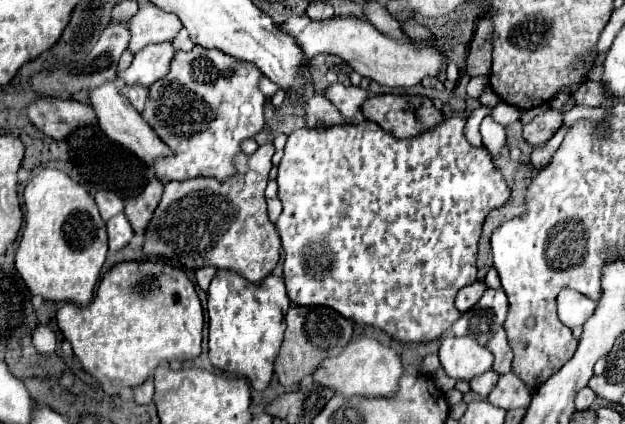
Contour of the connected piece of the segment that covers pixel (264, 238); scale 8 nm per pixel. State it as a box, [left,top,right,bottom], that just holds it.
[145,142,281,284]

